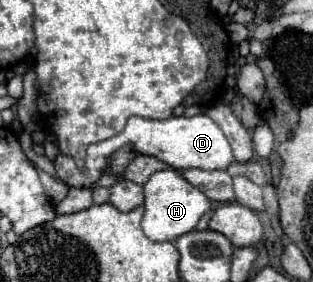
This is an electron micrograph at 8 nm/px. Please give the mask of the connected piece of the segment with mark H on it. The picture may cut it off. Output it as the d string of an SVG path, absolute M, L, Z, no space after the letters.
M172 167L164 171L156 171L156 175L152 175L144 185L144 195L146 195L144 201L146 211L142 217L142 231L152 241L174 241L180 235L194 231L200 217L212 207L210 199L198 187L190 185L182 177L182 173Z

